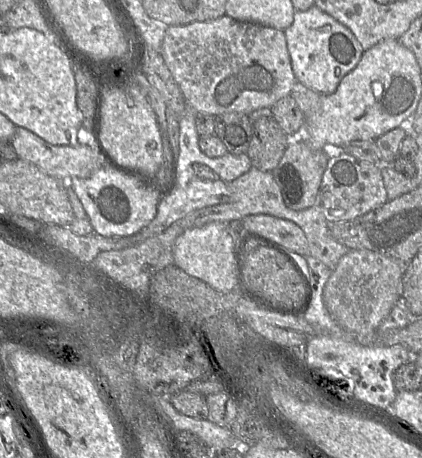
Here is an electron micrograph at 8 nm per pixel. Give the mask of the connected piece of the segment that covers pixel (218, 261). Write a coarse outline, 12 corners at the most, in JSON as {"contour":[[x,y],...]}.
{"contour":[[227,223],[176,238],[176,266],[222,292],[236,290]]}

